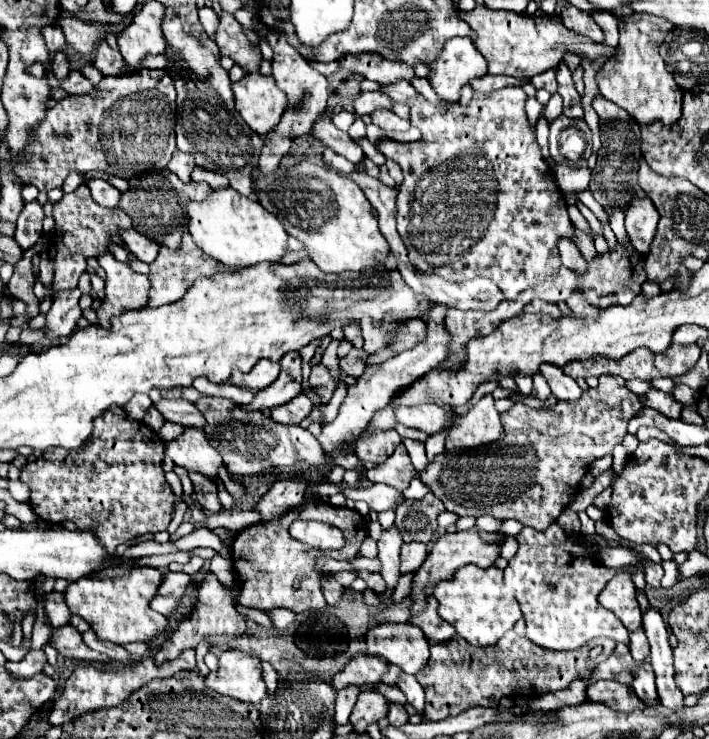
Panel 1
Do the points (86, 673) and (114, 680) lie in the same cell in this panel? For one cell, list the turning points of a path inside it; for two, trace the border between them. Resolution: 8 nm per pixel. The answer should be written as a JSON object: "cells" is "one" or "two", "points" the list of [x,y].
{"cells":"one","points":[[101,684]]}

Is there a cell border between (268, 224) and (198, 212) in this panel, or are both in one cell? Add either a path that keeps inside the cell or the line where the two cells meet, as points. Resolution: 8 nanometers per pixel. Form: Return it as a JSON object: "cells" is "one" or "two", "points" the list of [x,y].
{"cells":"one","points":[[259,233]]}

